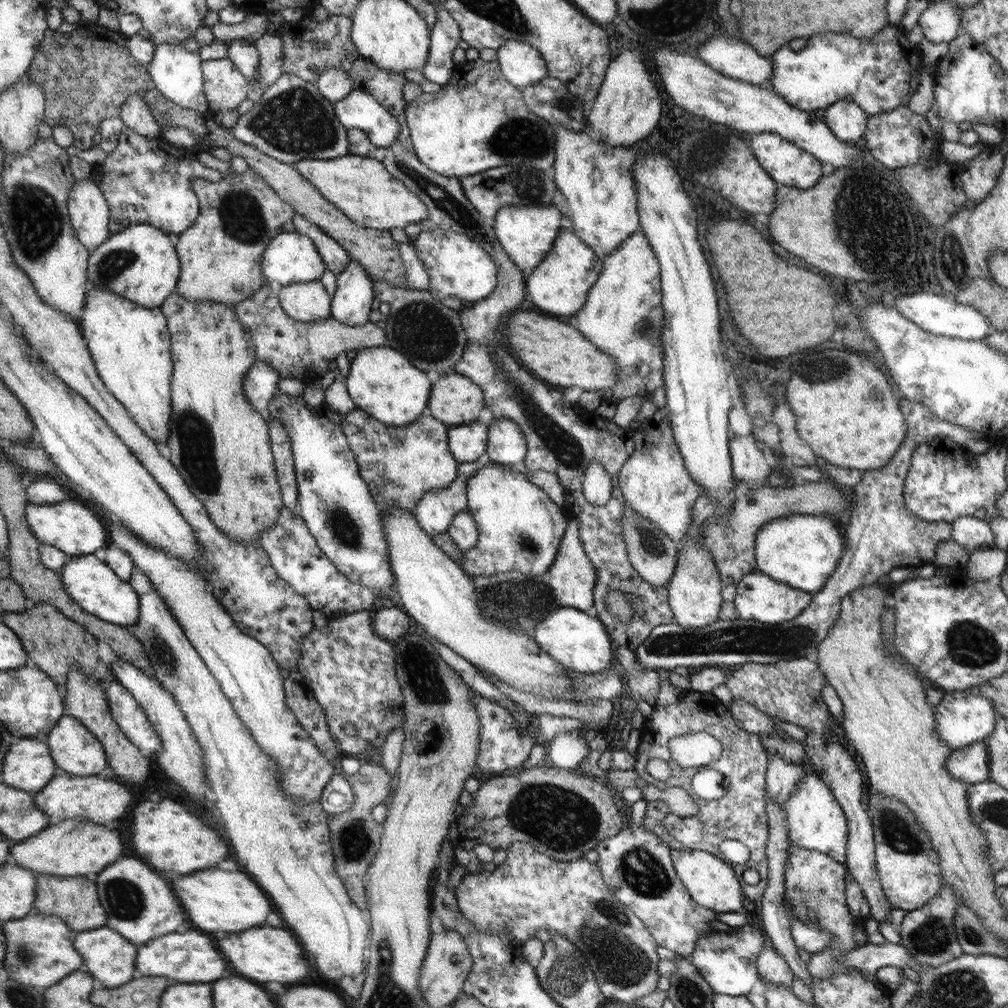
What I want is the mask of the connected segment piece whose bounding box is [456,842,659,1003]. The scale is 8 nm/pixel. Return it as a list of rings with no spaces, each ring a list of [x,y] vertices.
[[[526,842],[513,843],[506,852],[506,860],[493,872],[464,875],[462,883],[456,888],[458,910],[480,932],[488,935],[509,932],[517,942],[534,938],[538,930],[567,938],[586,957],[606,998],[629,1003],[658,990],[656,964],[659,958],[653,933],[646,924],[642,924],[641,918],[632,914],[629,906],[616,902],[597,863],[584,858],[559,861],[538,852],[538,849]]]

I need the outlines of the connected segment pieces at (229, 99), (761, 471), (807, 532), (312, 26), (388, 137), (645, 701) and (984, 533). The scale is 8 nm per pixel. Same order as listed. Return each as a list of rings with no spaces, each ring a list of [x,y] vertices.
[[[230,59],[206,60],[202,70],[205,95],[214,110],[234,110],[251,95],[252,86]]]
[[[751,435],[730,438],[730,452],[733,461],[733,476],[749,489],[764,486],[772,470],[766,456],[756,446],[756,437]]]
[[[799,514],[771,520],[756,534],[755,547],[756,570],[811,594],[825,586],[845,552],[838,522],[830,515]]]
[[[328,15],[326,20],[317,20],[312,16],[304,16],[297,23],[286,22],[277,34],[282,40],[282,73],[293,74],[309,83],[315,83],[322,71],[331,67],[348,71],[356,59],[362,58],[351,41],[351,17]]]
[[[352,90],[346,95],[345,99],[338,100],[333,105],[336,118],[344,128],[364,131],[376,146],[382,148],[392,145],[395,141],[400,124],[387,108],[384,108],[377,100],[374,100],[374,97],[369,92]]]
[[[619,646],[617,653],[619,665],[627,672],[626,684],[630,688],[630,696],[644,718],[649,718],[657,707],[657,696],[663,683],[658,676],[658,671],[644,671],[637,661],[635,651],[627,646]]]
[[[961,516],[951,525],[951,539],[963,546],[969,554],[974,550],[997,548],[994,533],[986,520],[973,516]]]

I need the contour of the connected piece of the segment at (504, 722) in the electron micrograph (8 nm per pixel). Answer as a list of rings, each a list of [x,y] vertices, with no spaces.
[[[473,694],[471,701],[481,725],[478,768],[483,773],[492,773],[493,776],[504,774],[504,772],[513,769],[522,769],[524,762],[528,760],[530,751],[535,746],[535,739],[516,726],[516,719],[506,707],[478,694]]]

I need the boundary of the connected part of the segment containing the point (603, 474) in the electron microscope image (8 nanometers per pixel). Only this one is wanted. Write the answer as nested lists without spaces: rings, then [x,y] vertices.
[[[599,462],[589,464],[583,476],[583,492],[595,505],[605,505],[612,498],[613,479]]]

